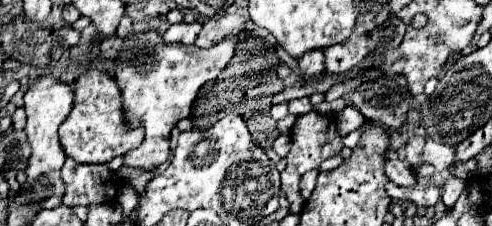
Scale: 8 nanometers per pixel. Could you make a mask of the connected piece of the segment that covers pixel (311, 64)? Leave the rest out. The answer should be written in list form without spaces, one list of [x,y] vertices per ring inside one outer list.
[[[313,49],[311,53],[305,53],[299,61],[297,61],[299,69],[303,75],[307,77],[319,77],[325,73],[323,69],[323,51],[321,49]]]

